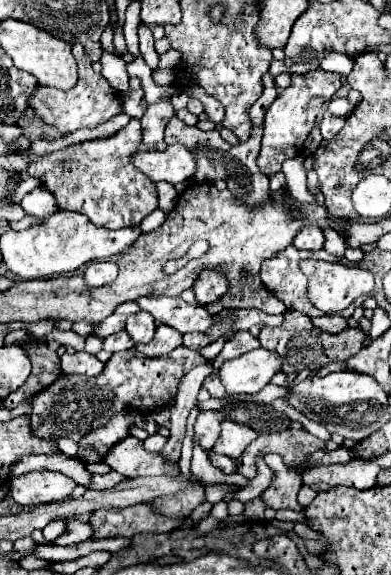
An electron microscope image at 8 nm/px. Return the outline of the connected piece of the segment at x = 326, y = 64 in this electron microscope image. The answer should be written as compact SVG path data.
M326 49L324 57L320 59L320 67L324 71L336 71L340 75L348 75L352 71L352 65L354 65L354 61L348 55L332 51L332 49Z

